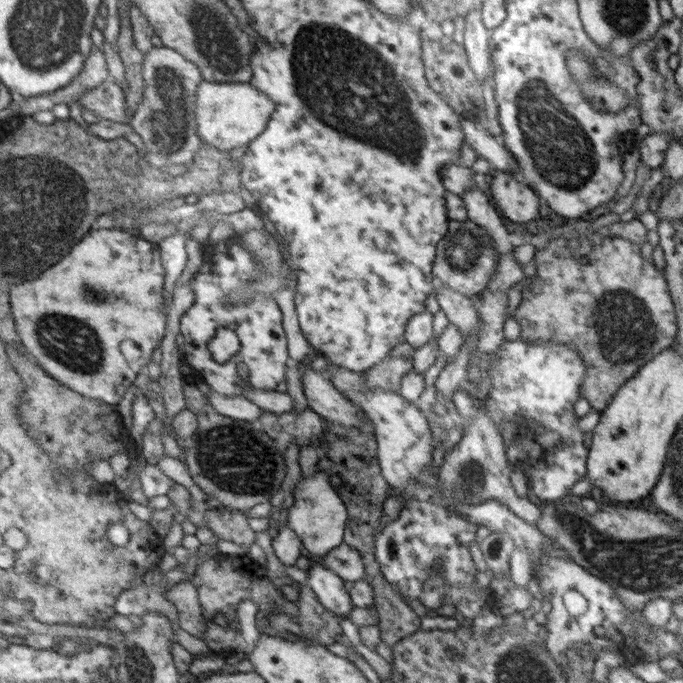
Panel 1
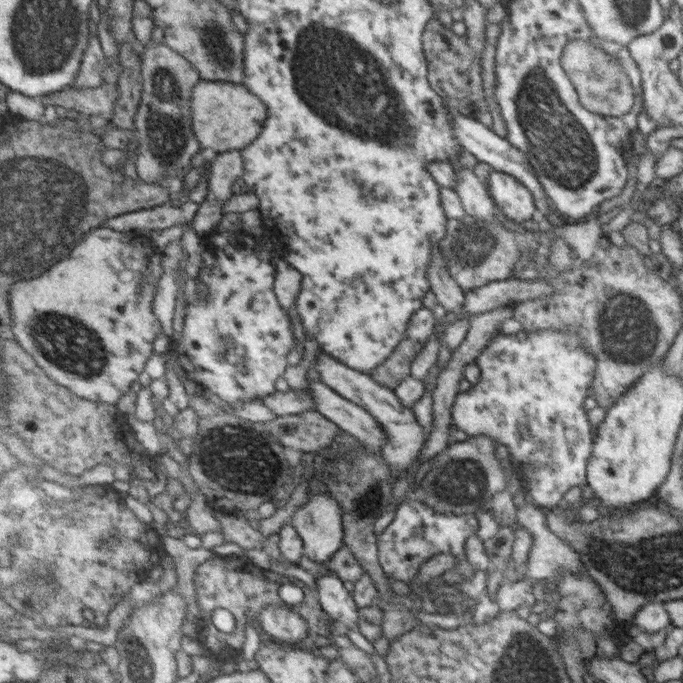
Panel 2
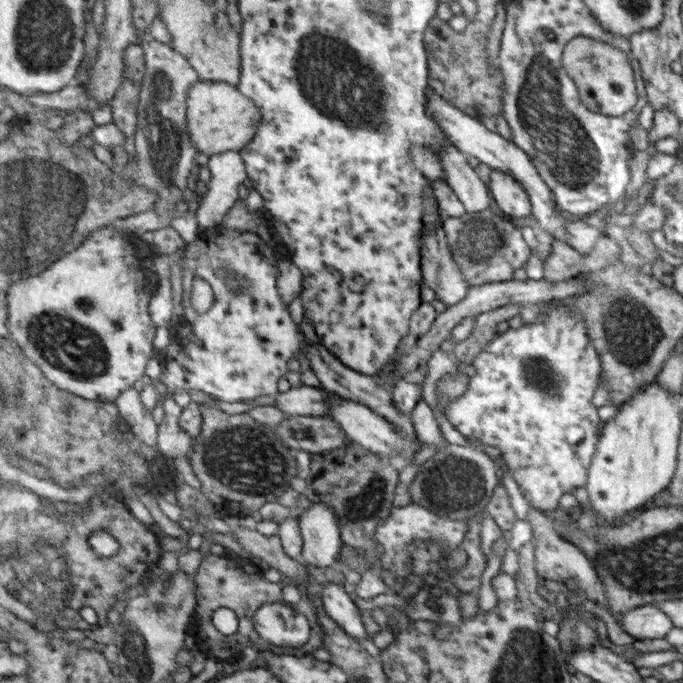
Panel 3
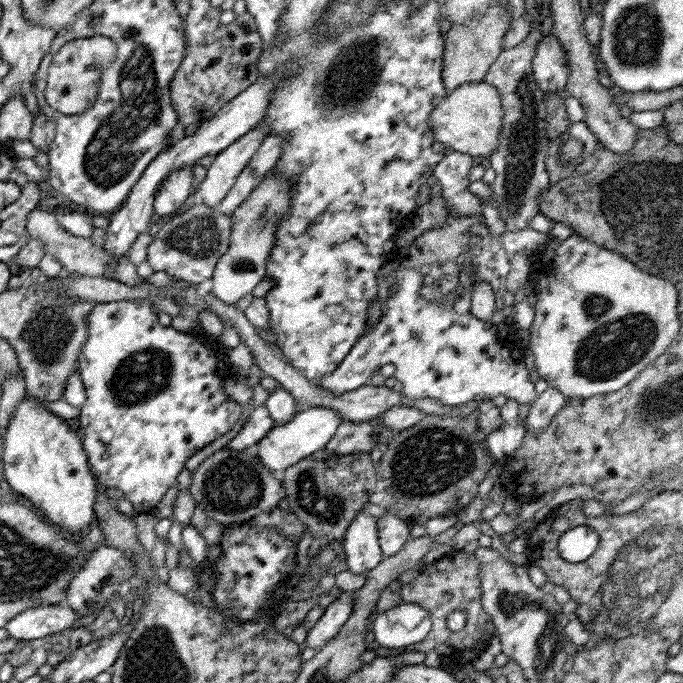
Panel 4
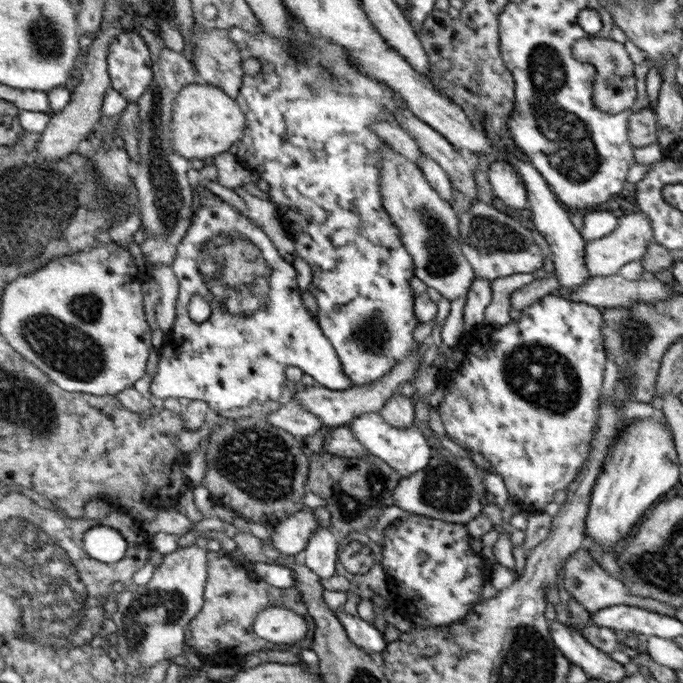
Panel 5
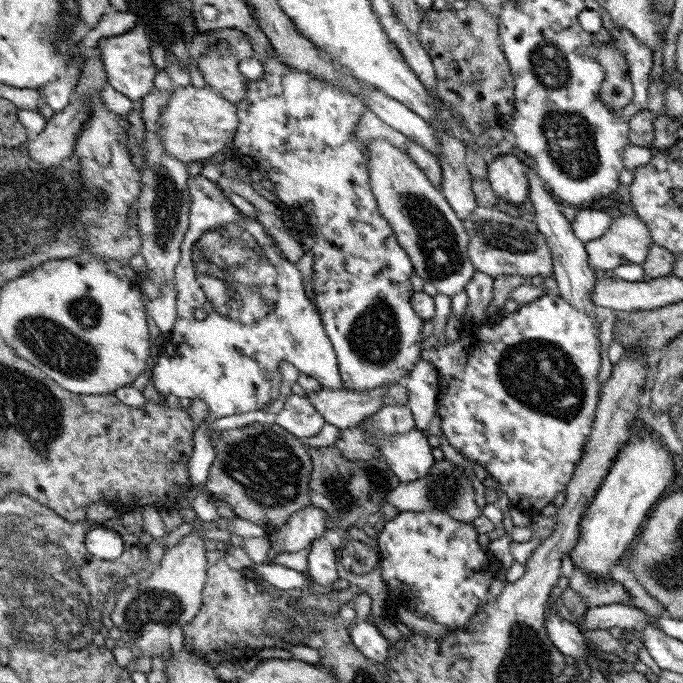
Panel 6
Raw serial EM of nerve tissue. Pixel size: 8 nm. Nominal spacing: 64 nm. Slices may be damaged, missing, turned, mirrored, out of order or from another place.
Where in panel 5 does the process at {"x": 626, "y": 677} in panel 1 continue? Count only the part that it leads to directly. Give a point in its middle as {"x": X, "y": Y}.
{"x": 596, "y": 664}

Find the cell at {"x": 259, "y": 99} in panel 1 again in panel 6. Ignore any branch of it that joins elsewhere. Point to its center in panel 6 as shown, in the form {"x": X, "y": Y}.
{"x": 199, "y": 123}

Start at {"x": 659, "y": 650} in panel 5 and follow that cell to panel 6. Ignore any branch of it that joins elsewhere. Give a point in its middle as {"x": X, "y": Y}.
{"x": 670, "y": 654}

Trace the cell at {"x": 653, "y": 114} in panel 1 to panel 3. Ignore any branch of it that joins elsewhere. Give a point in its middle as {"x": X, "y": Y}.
{"x": 655, "y": 50}

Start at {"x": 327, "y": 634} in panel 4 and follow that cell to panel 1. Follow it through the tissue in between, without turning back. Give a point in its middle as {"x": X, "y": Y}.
{"x": 329, "y": 589}

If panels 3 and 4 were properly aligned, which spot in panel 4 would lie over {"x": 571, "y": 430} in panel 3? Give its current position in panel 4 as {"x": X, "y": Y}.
{"x": 111, "y": 430}

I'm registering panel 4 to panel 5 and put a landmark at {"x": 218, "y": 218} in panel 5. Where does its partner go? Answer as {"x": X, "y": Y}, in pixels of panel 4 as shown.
{"x": 464, "y": 218}

